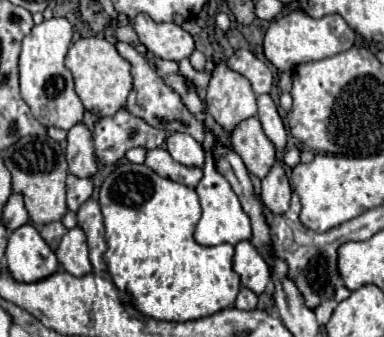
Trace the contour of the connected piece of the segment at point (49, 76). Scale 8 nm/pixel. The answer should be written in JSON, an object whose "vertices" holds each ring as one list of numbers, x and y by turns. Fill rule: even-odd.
{"vertices":[[50,18,36,24,22,40,20,52,20,94,36,120,44,126,68,130,84,120,84,106,74,92,72,72,64,66,64,56,72,44,72,26,66,18]]}

